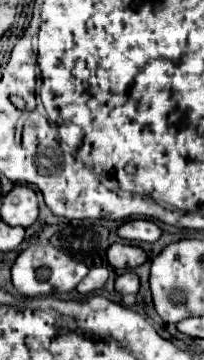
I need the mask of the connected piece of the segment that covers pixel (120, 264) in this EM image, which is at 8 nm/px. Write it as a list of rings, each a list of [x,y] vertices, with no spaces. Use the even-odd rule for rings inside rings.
[[[111,244],[107,248],[107,260],[117,270],[135,270],[147,260],[147,254],[133,244]]]

